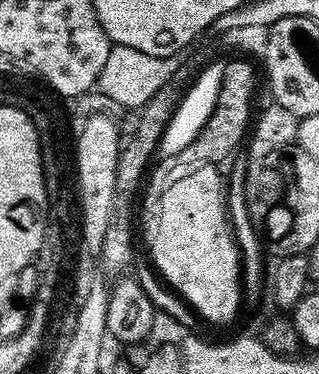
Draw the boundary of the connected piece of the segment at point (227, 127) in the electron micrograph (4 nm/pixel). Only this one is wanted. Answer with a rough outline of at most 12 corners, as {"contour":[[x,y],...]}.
{"contour":[[229,59],[217,105],[174,158],[180,170],[216,166],[245,139],[256,72]]}

